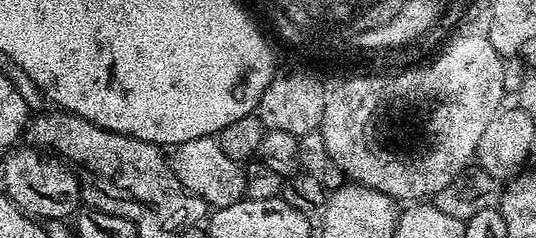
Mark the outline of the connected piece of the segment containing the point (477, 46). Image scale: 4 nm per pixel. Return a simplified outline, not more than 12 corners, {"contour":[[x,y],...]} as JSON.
{"contour":[[465,32],[333,87],[346,179],[429,200],[476,159],[505,66]]}

